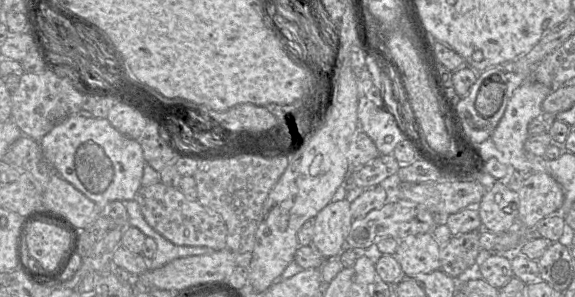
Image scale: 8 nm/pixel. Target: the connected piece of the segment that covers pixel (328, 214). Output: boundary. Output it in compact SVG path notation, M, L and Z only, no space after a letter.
M345 198L332 200L314 218L312 245L326 258L337 257L345 248L345 241L353 217L350 202Z

